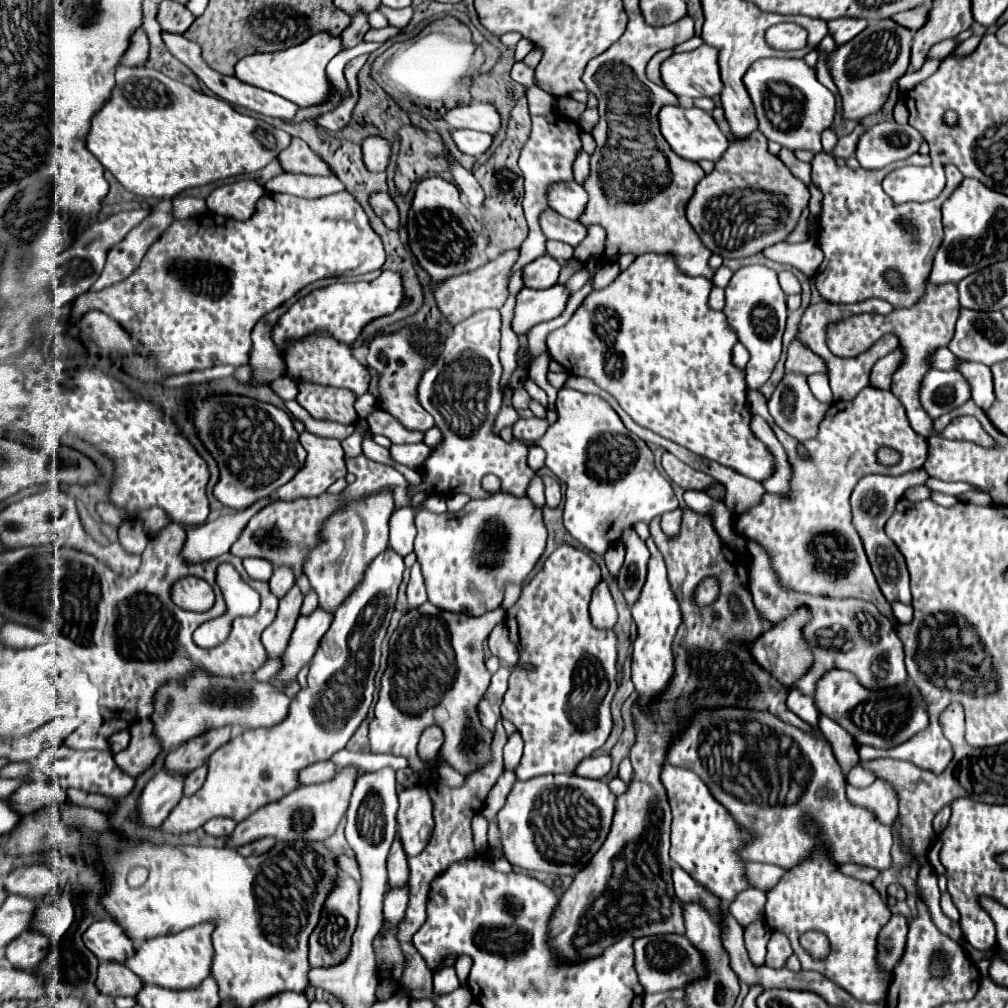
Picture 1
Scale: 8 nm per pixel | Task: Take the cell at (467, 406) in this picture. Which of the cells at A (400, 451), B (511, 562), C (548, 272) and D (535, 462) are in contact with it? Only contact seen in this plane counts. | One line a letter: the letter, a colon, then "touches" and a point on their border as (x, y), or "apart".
A: touches (424, 460)
B: touches (514, 494)
C: apart
D: touches (527, 462)

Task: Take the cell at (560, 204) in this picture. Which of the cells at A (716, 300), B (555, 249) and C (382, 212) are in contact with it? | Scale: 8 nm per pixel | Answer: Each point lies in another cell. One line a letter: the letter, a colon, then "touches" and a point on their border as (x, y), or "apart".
A: apart
B: apart
C: apart

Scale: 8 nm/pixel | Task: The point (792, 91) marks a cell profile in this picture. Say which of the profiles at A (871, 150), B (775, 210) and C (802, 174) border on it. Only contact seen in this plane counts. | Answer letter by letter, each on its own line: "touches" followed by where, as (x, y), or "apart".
A: apart
B: touches (763, 134)
C: touches (788, 148)

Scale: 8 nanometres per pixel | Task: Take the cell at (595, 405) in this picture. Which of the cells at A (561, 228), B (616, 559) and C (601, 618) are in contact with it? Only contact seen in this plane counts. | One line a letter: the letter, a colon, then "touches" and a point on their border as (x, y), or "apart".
A: apart
B: touches (610, 546)
C: apart

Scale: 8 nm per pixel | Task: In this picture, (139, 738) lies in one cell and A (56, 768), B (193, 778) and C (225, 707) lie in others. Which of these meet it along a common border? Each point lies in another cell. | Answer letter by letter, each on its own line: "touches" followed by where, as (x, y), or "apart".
A: touches (121, 768)
B: apart
C: touches (156, 734)

